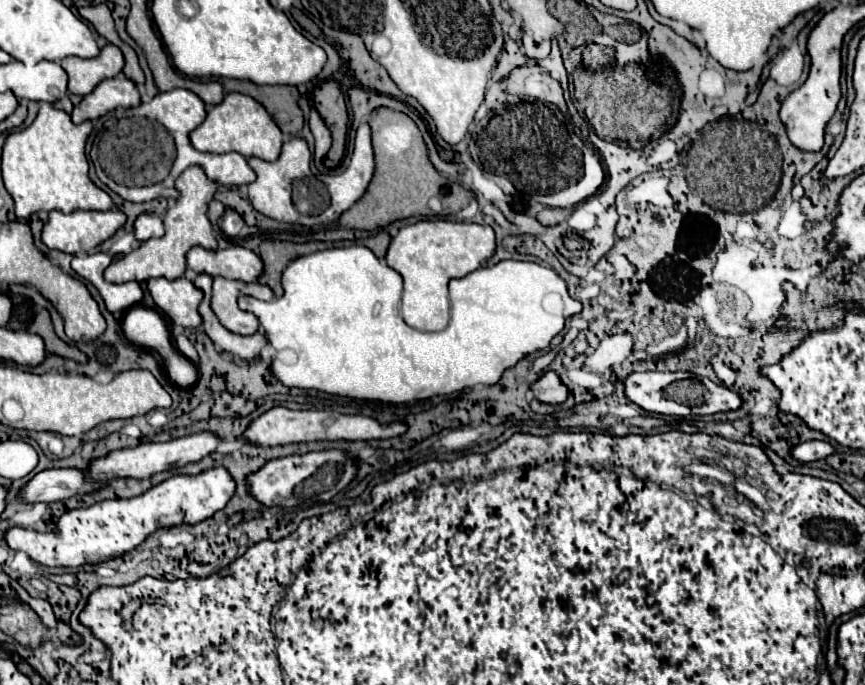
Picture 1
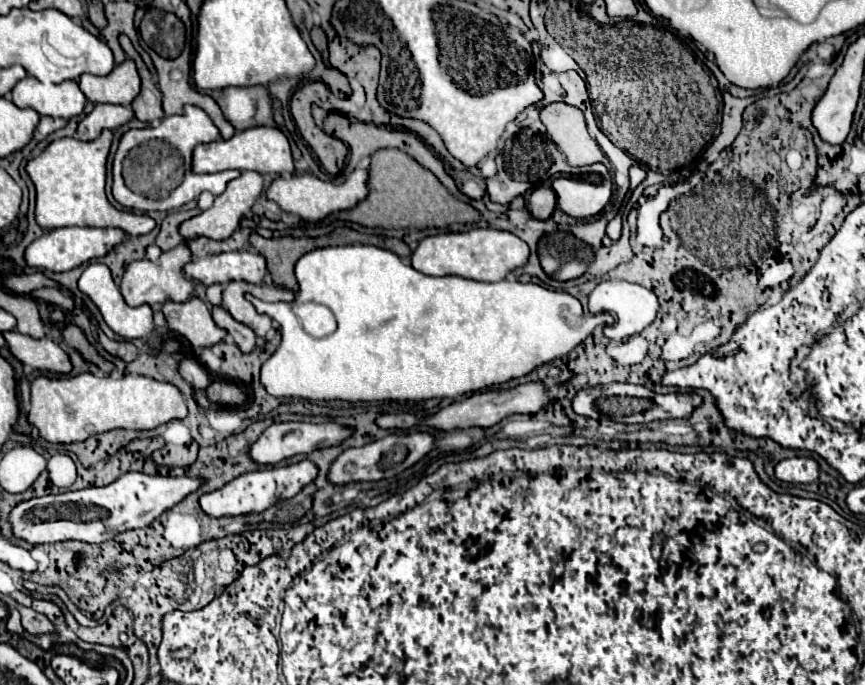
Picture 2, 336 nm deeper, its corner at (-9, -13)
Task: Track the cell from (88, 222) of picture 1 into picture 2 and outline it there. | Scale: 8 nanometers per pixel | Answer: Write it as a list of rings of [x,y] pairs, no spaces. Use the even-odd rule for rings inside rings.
[[[62,227],[62,229],[52,229],[44,233],[40,239],[32,241],[26,251],[24,259],[30,267],[36,269],[48,269],[54,273],[70,271],[74,267],[80,267],[82,263],[88,263],[90,259],[104,257],[114,245],[122,243],[124,231],[122,229],[94,229],[94,227]]]

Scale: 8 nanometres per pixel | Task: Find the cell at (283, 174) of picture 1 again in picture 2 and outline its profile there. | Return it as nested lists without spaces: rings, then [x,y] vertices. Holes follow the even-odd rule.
[[[356,169],[344,183],[334,185],[318,179],[316,175],[292,175],[292,177],[276,177],[272,185],[266,191],[266,197],[276,201],[282,211],[294,213],[306,221],[320,221],[330,213],[352,209],[356,203],[360,203],[368,195],[368,171]]]

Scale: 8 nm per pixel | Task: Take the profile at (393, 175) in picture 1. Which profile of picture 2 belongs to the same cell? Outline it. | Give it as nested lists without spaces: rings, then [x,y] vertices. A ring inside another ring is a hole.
[[[380,149],[372,155],[368,169],[368,191],[368,197],[362,199],[356,207],[344,211],[342,219],[360,223],[364,227],[384,229],[426,229],[478,221],[478,213],[474,213],[468,203],[454,199],[448,189],[434,177],[434,173],[424,169],[400,149]]]

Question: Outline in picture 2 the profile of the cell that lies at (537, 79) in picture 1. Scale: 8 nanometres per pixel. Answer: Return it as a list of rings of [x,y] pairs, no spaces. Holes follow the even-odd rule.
[[[552,103],[540,111],[540,119],[554,145],[566,155],[568,165],[584,167],[592,163],[604,163],[610,167],[608,157],[590,137],[584,113],[578,107]]]

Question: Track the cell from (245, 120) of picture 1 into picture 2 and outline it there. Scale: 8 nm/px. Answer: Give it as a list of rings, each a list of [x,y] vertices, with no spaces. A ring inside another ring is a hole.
[[[252,127],[246,131],[234,133],[232,139],[212,141],[198,145],[192,153],[192,173],[218,173],[218,171],[256,171],[260,175],[292,175],[294,161],[290,153],[290,143],[286,135],[272,127]]]

